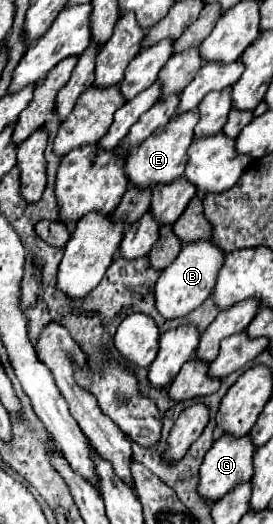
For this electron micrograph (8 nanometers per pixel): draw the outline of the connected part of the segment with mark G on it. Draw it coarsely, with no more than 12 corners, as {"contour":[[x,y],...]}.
{"contour":[[247,436],[217,438],[197,494],[217,502],[253,476]]}

